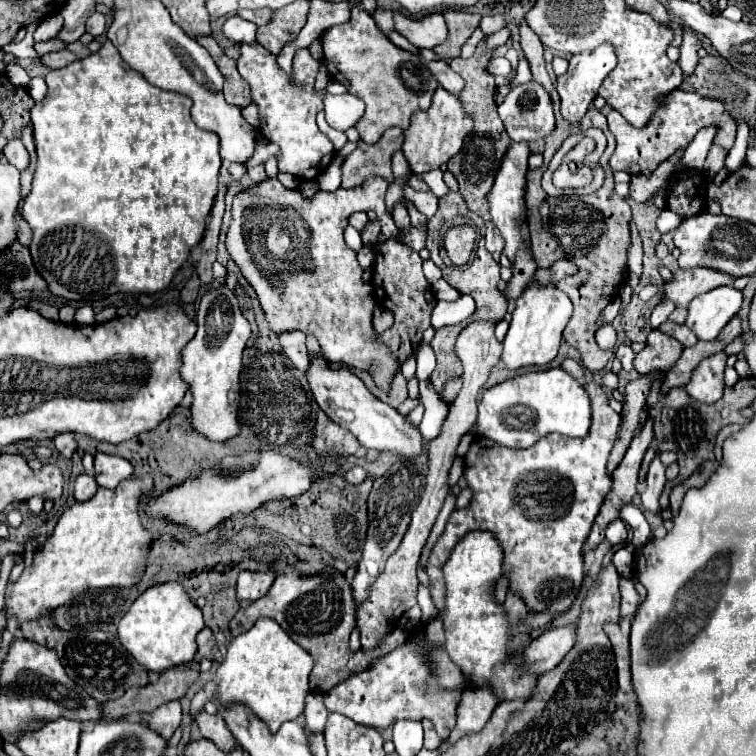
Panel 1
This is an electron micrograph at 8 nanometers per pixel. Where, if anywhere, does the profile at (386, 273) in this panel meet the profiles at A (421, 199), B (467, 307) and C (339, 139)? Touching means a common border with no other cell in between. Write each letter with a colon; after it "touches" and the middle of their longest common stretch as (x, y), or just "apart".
A: apart
B: touches (432, 312)
C: apart

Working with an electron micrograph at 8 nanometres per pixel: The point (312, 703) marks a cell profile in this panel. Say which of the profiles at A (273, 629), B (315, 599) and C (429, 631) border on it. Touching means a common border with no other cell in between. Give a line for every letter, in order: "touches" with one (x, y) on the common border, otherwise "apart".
A: touches (304, 705)
B: touches (315, 692)
C: touches (324, 704)

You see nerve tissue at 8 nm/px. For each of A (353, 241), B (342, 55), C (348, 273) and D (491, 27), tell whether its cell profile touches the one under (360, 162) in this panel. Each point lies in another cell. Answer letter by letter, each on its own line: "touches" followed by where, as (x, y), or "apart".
A: apart
B: touches (381, 135)
C: touches (364, 180)
D: apart

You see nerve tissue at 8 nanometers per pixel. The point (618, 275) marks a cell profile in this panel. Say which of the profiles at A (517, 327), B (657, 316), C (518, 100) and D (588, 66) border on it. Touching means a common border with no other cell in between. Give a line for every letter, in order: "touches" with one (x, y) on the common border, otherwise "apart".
A: touches (571, 304)
B: apart
C: touches (552, 105)
D: touches (560, 109)

